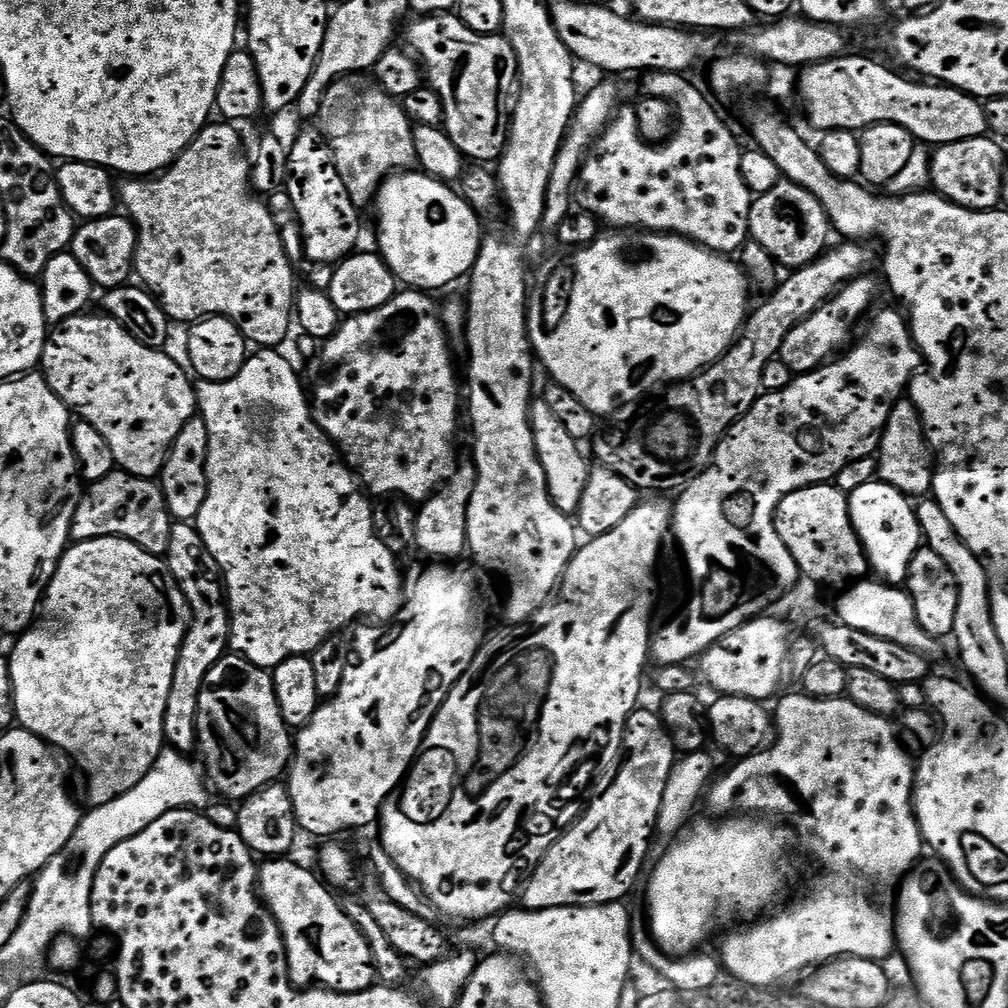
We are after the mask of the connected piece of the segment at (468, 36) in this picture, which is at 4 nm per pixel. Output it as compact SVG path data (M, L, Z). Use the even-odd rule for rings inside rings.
M456 14L421 16L413 21L408 28L407 47L418 57L427 83L440 95L444 107L444 131L469 161L499 161L504 154L504 145L508 143L510 105L513 103L514 89L518 84L516 55L510 42L500 34L483 36L470 30L470 26L463 24Z

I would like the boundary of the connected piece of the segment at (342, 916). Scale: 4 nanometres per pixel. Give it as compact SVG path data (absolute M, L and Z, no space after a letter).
M268 858L258 868L258 891L265 908L278 922L288 955L288 977L297 989L313 986L331 988L334 992L367 993L377 983L376 967L372 964L370 946L360 927L344 913L341 901L335 900L333 889L315 871L295 864L292 858Z

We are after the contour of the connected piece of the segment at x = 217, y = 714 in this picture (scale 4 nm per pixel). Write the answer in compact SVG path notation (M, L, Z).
M233 652L220 659L203 680L202 690L199 692L196 734L211 787L222 795L236 800L235 802L243 802L254 793L279 781L283 777L282 772L285 773L289 769L294 755L294 738L281 716L271 673L267 669L254 666Z

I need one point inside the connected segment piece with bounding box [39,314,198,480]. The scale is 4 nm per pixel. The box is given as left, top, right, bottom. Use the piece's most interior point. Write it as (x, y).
(138, 398)

